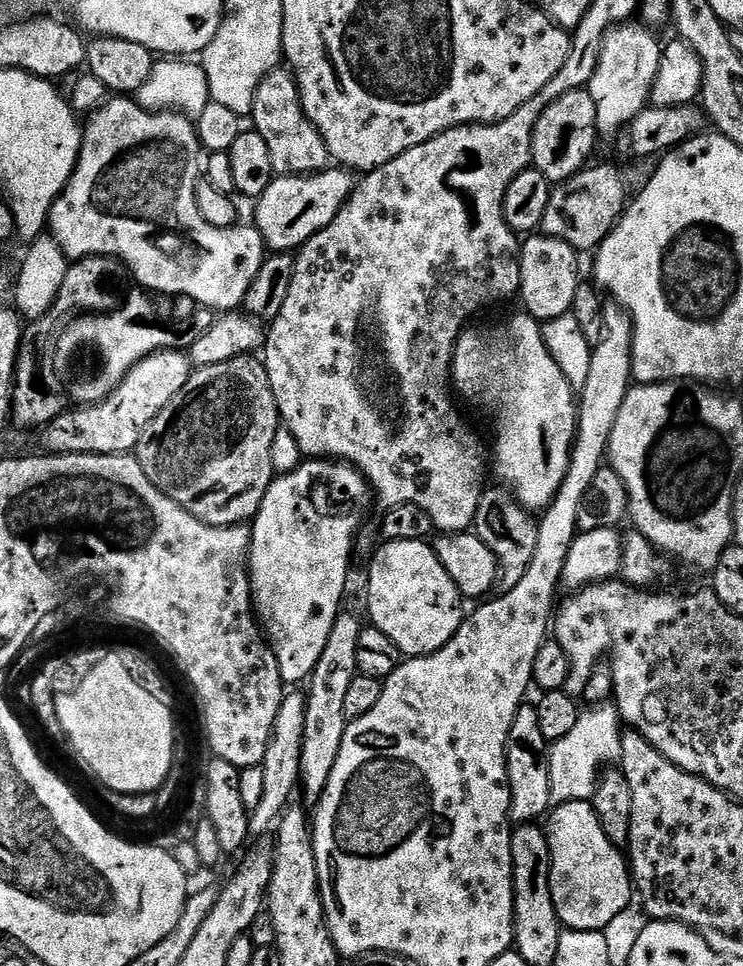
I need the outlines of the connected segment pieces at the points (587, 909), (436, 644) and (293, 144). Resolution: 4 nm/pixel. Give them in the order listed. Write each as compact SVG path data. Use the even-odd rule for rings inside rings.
M589 801L557 804L547 820L548 849L552 851L548 885L556 917L565 929L574 932L607 929L607 924L614 923L634 900L634 881L625 853L606 838L606 830L602 830L602 822Z
M389 540L385 548L372 560L372 569L368 572L368 612L372 615L371 623L405 657L429 656L438 651L450 638L454 638L464 627L466 611L465 597L460 595L458 586L450 574L446 574L446 566L436 556L435 547L423 540Z
M273 70L260 83L256 91L256 100L252 104L251 123L255 131L266 138L270 146L270 162L273 173L280 176L302 176L313 172L322 172L329 167L330 153L324 136L310 117L304 113L300 100L300 86L291 71Z

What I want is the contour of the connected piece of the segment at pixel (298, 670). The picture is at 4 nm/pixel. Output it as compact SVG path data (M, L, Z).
M312 458L301 463L299 468L293 472L286 472L277 475L272 481L266 498L262 502L260 512L251 521L252 530L252 550L248 553L248 571L252 581L252 603L254 611L261 621L269 620L273 624L272 632L276 637L271 637L270 647L276 654L278 670L284 679L285 685L300 684L311 677L313 670L318 666L318 658L322 658L322 650L326 650L326 642L330 638L330 630L334 630L336 617L342 611L340 603L344 600L344 587L348 584L348 563L352 560L352 539L356 536L356 531L360 528L360 523L368 516L368 511L372 508L372 496L374 489L368 483L368 477L356 467L355 464L347 462L325 462L320 458Z

